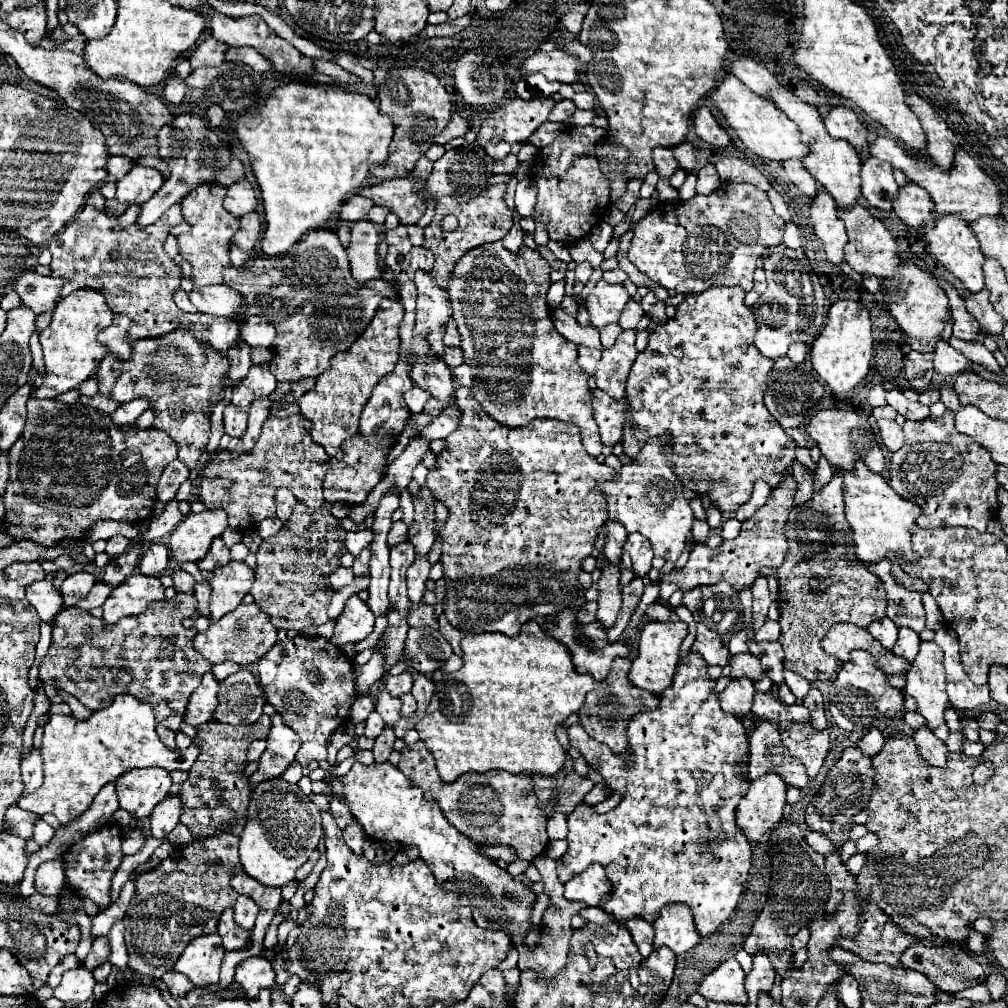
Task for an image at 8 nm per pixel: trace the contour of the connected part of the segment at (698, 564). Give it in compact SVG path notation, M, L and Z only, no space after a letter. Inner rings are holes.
M786 475L784 481L776 489L772 489L768 503L760 507L752 519L742 523L742 531L734 541L722 541L718 549L710 549L708 545L702 545L702 543L694 545L690 551L690 559L682 567L682 571L680 573L672 571L662 579L660 599L668 601L668 597L678 589L690 591L696 585L714 585L720 581L728 581L732 583L736 591L742 591L754 583L762 567L778 569L784 563L786 551L788 551L788 539L784 537L784 525L786 525L788 511L790 511L790 507L780 505L780 501L794 501L794 495L796 495L796 481L792 475Z

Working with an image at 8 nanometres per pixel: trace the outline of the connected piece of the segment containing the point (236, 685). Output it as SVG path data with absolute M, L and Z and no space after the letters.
M240 669L220 683L216 721L228 725L256 723L262 715L264 693L252 673Z

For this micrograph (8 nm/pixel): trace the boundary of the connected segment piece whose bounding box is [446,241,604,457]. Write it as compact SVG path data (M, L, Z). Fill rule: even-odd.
M498 241L498 243L484 243L484 245L480 245L480 247L474 247L472 251L468 251L468 253L464 253L460 259L458 259L458 263L456 263L456 267L454 267L454 271L452 271L452 275L448 277L448 295L450 295L450 305L452 305L452 317L454 317L454 321L458 323L458 331L460 331L460 335L462 335L462 351L464 351L464 361L478 373L478 377L474 377L474 387L472 387L472 391L474 391L474 397L480 401L480 405L482 405L482 409L484 411L488 411L488 415L492 415L496 421L500 421L500 423L504 423L504 425L508 425L508 427L524 427L526 423L530 423L532 419L558 419L558 421L566 421L566 423L574 423L574 425L578 425L578 429L580 429L580 433L582 433L582 441L584 441L584 447L586 447L586 451L592 455L592 453L596 453L596 457L602 453L602 441L600 441L600 435L598 435L598 429L596 429L596 421L594 421L594 417L592 417L592 391L588 389L588 375L582 371L582 367L576 363L576 355L578 355L578 351L576 351L576 345L574 343L570 343L568 339L564 339L556 329L554 329L554 321L552 321L552 309L548 307L548 303L546 303L546 293L548 293L548 289L550 289L550 273L552 273L552 267L548 265L548 261L538 253L538 251L534 251L534 249L530 249L530 247L526 247L524 245L524 251L520 251L520 253L510 253L508 249L504 249L502 247L502 243Z

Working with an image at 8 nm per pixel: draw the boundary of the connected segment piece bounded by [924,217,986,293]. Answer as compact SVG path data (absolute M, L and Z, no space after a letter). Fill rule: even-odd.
M942 217L936 221L932 229L924 229L924 235L928 241L930 253L934 253L938 263L944 265L952 275L956 275L970 293L978 293L984 289L982 263L986 261L986 257L980 253L980 243L974 231L964 221L960 221L958 217Z

